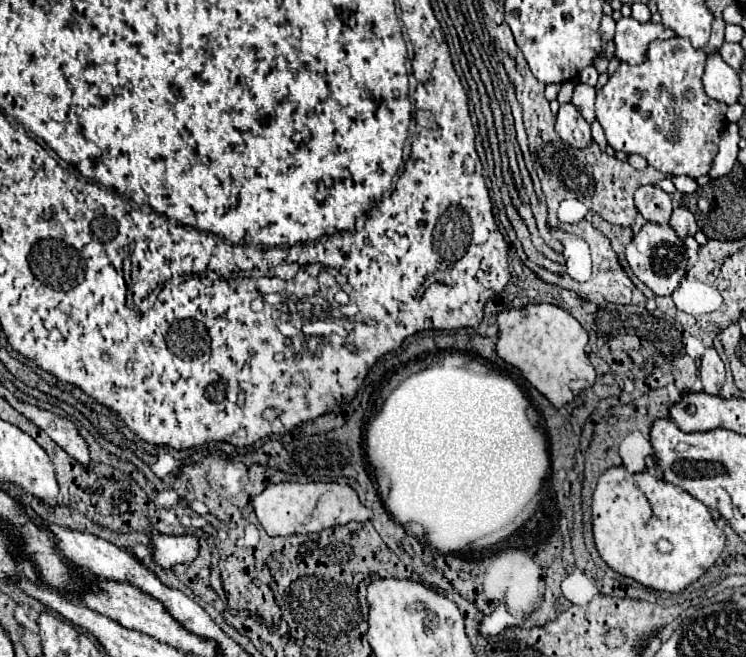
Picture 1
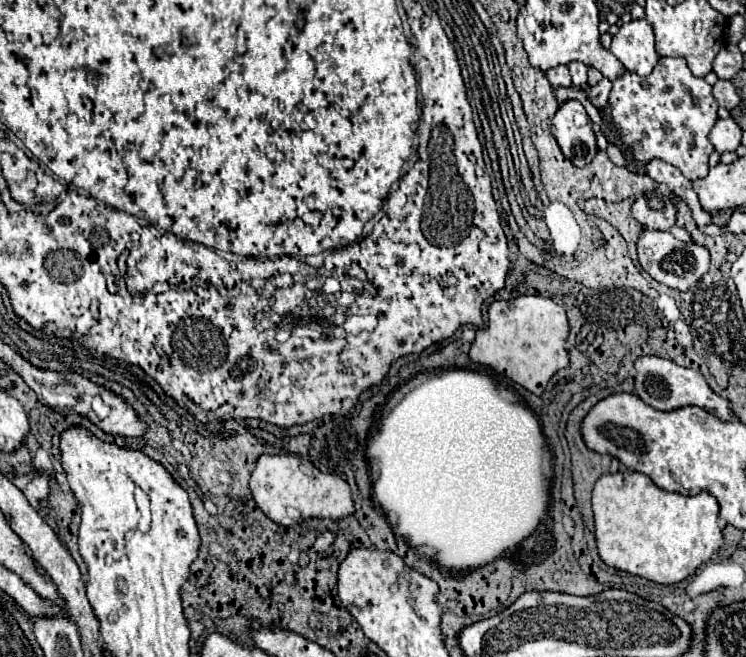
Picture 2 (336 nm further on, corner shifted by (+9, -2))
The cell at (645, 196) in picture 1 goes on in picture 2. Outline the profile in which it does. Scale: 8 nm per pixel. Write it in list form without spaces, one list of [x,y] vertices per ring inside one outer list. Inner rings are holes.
[[[650,193],[642,195],[632,205],[632,217],[646,229],[668,231],[676,223],[676,207],[670,197]]]

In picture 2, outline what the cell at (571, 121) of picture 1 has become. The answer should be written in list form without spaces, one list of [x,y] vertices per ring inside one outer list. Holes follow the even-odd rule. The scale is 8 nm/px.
[[[566,101],[552,119],[552,133],[562,153],[576,165],[586,167],[598,153],[594,125],[580,101]]]

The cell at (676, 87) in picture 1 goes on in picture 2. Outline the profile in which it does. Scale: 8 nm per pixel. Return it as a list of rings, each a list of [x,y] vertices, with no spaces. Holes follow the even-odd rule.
[[[660,57],[648,77],[626,71],[612,83],[612,121],[622,129],[624,143],[642,163],[658,157],[682,171],[690,181],[708,175],[708,155],[714,151],[708,133],[716,123],[716,99],[704,79],[696,79],[684,59]]]

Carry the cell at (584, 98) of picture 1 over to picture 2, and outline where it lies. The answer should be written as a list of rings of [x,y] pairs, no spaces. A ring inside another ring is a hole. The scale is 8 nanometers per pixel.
[[[558,65],[558,67],[548,69],[546,77],[548,77],[548,81],[550,81],[554,87],[570,87],[570,85],[572,85],[570,73],[568,73],[568,67],[566,67],[566,65]]]

